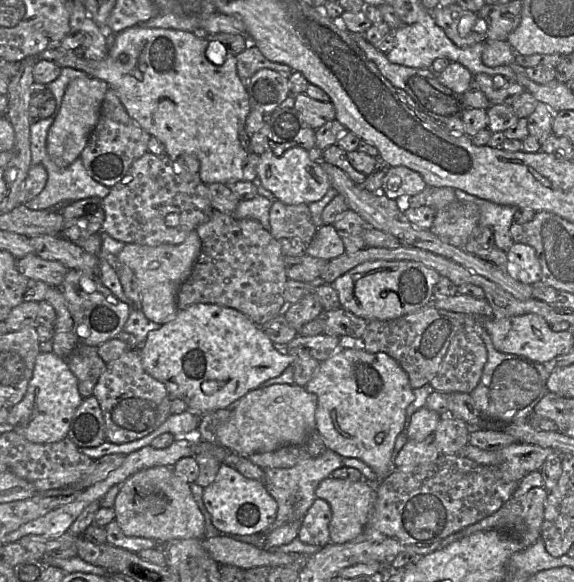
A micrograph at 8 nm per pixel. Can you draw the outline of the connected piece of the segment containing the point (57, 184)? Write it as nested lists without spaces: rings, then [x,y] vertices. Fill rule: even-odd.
[[[78,157],[70,166],[59,168],[52,160],[44,167],[48,173],[46,186],[40,194],[24,205],[31,210],[45,210],[78,200],[105,198],[109,187],[95,181]]]

